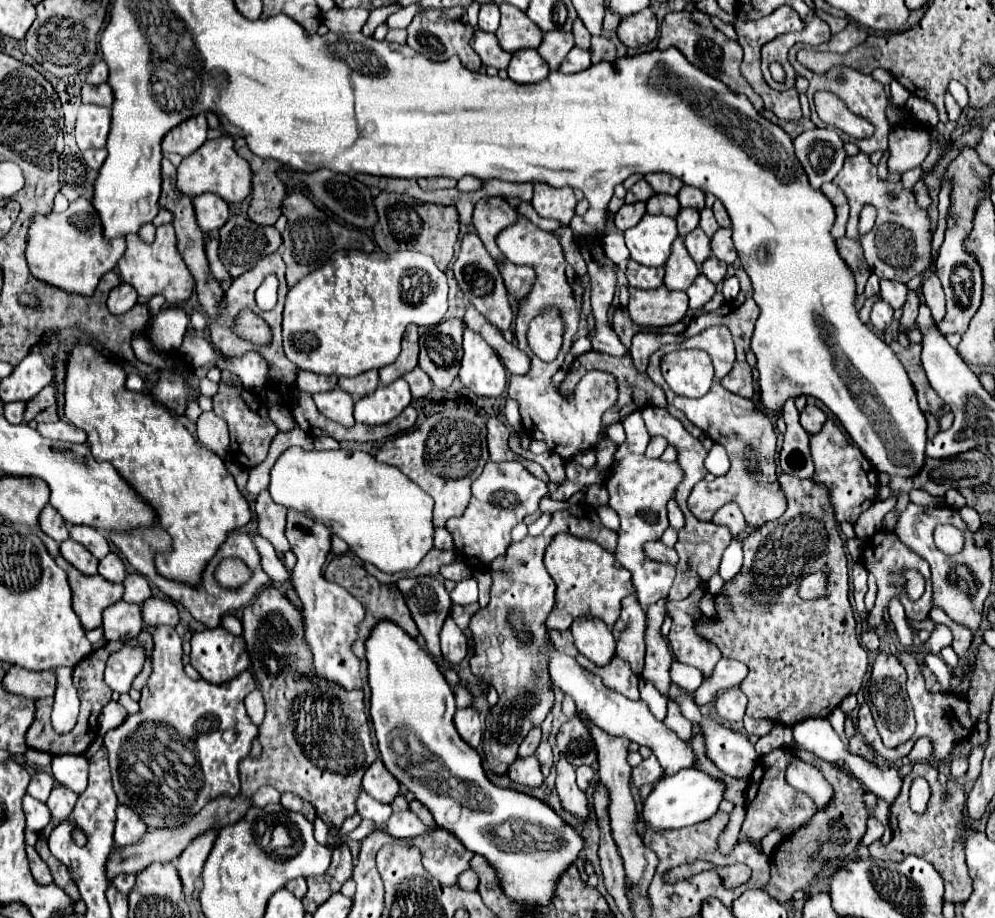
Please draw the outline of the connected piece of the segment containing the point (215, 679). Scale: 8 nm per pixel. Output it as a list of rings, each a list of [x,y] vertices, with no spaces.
[[[223,627],[205,629],[191,637],[191,665],[213,685],[221,685],[249,667],[249,657],[241,637],[233,637]]]

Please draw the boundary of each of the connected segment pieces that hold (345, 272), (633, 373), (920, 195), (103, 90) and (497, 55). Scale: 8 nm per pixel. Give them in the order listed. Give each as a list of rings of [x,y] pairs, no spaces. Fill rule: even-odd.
[[[337,251],[329,261],[303,277],[287,293],[283,311],[283,347],[291,363],[299,369],[355,377],[369,369],[381,369],[393,363],[401,351],[401,337],[409,323],[419,327],[437,325],[447,311],[447,277],[437,269],[429,255],[417,251],[399,251],[387,255],[383,251]]]
[[[591,350],[587,353],[583,353],[583,355],[579,355],[579,357],[573,361],[573,365],[571,365],[571,369],[569,369],[565,381],[561,383],[561,389],[567,389],[567,391],[573,389],[573,387],[579,383],[579,379],[585,375],[585,371],[589,371],[589,369],[605,369],[605,371],[613,373],[613,375],[617,377],[617,383],[619,383],[619,401],[617,401],[617,407],[609,409],[609,411],[603,415],[603,433],[601,433],[601,439],[607,439],[605,429],[607,429],[611,423],[617,423],[617,421],[625,419],[625,417],[627,417],[629,413],[633,413],[633,411],[641,411],[641,409],[647,407],[647,405],[655,405],[655,407],[663,407],[663,409],[669,407],[667,401],[665,401],[663,389],[661,389],[661,387],[655,387],[655,383],[649,379],[647,373],[641,373],[641,371],[635,369],[635,365],[629,354],[625,355],[625,357],[618,358]]]
[[[919,179],[919,181],[917,181],[917,185],[915,185],[915,199],[917,199],[917,205],[919,205],[921,209],[927,209],[927,207],[929,207],[929,203],[931,203],[931,199],[929,199],[929,193],[927,193],[927,187],[925,187],[923,179]]]
[[[101,83],[101,85],[83,85],[83,103],[93,103],[93,105],[103,105],[103,107],[111,107],[113,105],[113,89],[109,83]]]
[[[475,31],[471,47],[475,53],[481,57],[483,65],[491,65],[495,69],[507,69],[511,53],[503,51],[495,33],[485,33],[485,31]]]

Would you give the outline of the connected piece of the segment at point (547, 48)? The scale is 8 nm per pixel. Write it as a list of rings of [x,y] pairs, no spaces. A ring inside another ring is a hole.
[[[555,31],[555,33],[545,33],[541,47],[537,49],[539,55],[545,59],[551,71],[557,71],[561,61],[567,57],[567,53],[573,49],[573,35],[565,31]]]

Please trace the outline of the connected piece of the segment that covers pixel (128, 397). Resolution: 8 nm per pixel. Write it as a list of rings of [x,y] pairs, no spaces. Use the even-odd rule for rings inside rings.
[[[79,343],[79,345],[71,351],[71,355],[69,355],[69,359],[67,359],[67,379],[65,379],[65,417],[67,417],[75,427],[79,427],[79,429],[83,429],[83,431],[87,433],[87,445],[89,445],[89,449],[91,449],[91,455],[93,455],[97,461],[107,461],[107,463],[111,463],[111,465],[117,469],[117,473],[121,473],[121,477],[125,477],[125,483],[129,483],[129,487],[133,487],[135,493],[137,493],[143,501],[147,501],[147,505],[155,511],[155,515],[157,515],[157,525],[163,527],[163,529],[171,535],[171,539],[173,539],[173,551],[155,553],[155,567],[157,567],[157,573],[163,575],[163,577],[169,579],[169,581],[179,581],[179,583],[185,583],[185,585],[197,587],[197,585],[201,585],[201,581],[203,581],[203,571],[205,571],[207,563],[213,559],[213,555],[217,553],[219,545],[223,545],[223,543],[227,541],[229,533],[243,529],[243,527],[251,521],[251,509],[249,509],[249,503],[247,503],[247,499],[241,495],[241,491],[235,487],[235,479],[233,479],[233,475],[227,471],[223,459],[221,459],[219,455],[215,455],[211,449],[207,449],[207,447],[203,447],[203,445],[199,443],[195,423],[189,423],[185,417],[177,417],[177,415],[173,415],[173,413],[171,413],[169,409],[165,409],[159,401],[151,399],[151,397],[145,395],[145,393],[133,393],[133,391],[127,391],[123,385],[125,385],[125,371],[123,371],[117,363],[109,361],[109,359],[103,357],[99,351],[95,351],[93,347],[89,347],[89,345],[85,345],[85,343]]]

